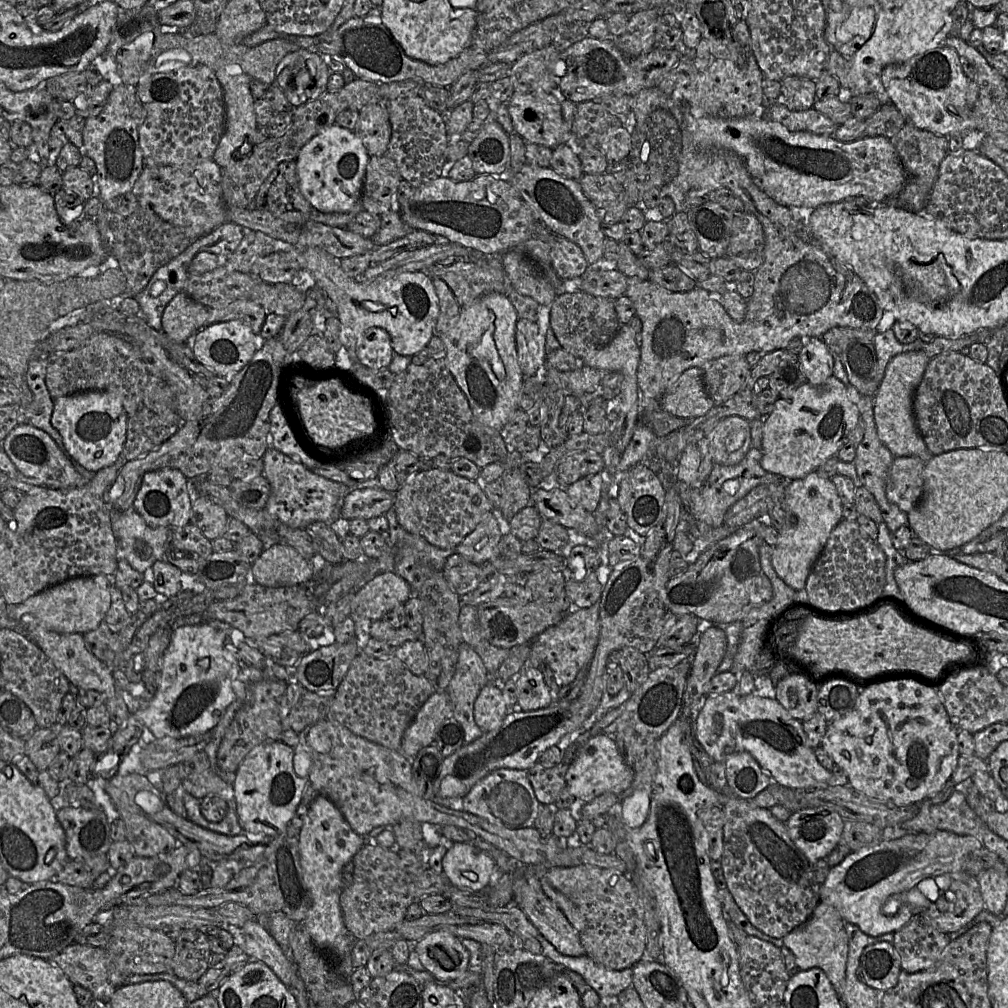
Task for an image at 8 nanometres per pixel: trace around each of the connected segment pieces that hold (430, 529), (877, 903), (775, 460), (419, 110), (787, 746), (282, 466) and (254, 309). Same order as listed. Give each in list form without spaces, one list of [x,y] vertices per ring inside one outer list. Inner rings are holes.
[[[432,468],[416,473],[395,493],[393,507],[397,521],[411,534],[426,539],[442,549],[455,549],[469,535],[494,506],[474,481],[451,470]]]
[[[936,831],[932,833],[908,833],[904,836],[896,839],[881,839],[876,844],[873,844],[871,846],[867,846],[864,848],[861,848],[860,850],[856,852],[850,852],[845,859],[840,862],[838,865],[830,868],[830,871],[826,877],[826,880],[824,883],[820,886],[820,900],[828,903],[829,905],[833,906],[840,914],[840,916],[843,918],[843,920],[846,923],[851,923],[860,928],[860,930],[872,937],[877,937],[886,933],[895,933],[901,928],[903,928],[906,924],[910,922],[911,919],[917,918],[919,914],[921,914],[925,909],[923,908],[917,908],[916,906],[910,904],[910,903],[903,903],[903,895],[908,893],[914,888],[917,888],[918,891],[925,896],[922,891],[918,888],[918,884],[928,878],[934,878],[938,875],[946,874],[946,873],[956,873],[956,872],[962,872],[963,871],[963,863],[965,858],[973,851],[980,849],[983,847],[980,840],[974,836],[970,835],[957,835],[948,831]],[[893,902],[900,902],[900,907],[897,910],[897,912],[893,915],[886,914],[886,910],[888,908],[888,904],[891,904]]]
[[[834,375],[819,386],[805,382],[792,392],[779,395],[772,412],[763,420],[762,468],[786,480],[806,477],[829,458],[837,456],[837,452],[857,425],[859,417],[859,410],[848,398],[846,387]]]
[[[419,95],[385,101],[391,125],[391,138],[385,155],[395,162],[402,179],[416,188],[440,177],[449,146],[445,116],[428,106]]]
[[[732,691],[704,698],[695,721],[696,738],[713,759],[723,762],[732,753],[748,752],[769,774],[773,783],[791,789],[813,790],[827,787],[831,773],[818,762],[814,750],[808,746],[802,722],[792,718],[776,699],[749,695],[736,695]]]
[[[269,447],[263,455],[263,475],[270,483],[270,495],[265,511],[280,523],[294,529],[305,529],[309,524],[321,521],[329,525],[334,518],[335,507],[341,509],[343,498],[354,489],[342,483],[316,475],[303,464]]]
[[[237,300],[222,308],[209,309],[207,325],[231,320],[241,320],[250,326],[255,335],[260,334],[267,311],[251,300]]]

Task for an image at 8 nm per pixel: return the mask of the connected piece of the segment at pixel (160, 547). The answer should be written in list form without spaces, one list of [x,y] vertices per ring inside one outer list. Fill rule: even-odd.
[[[137,511],[112,512],[112,529],[119,546],[119,559],[124,558],[137,571],[148,574],[153,564],[164,559],[165,544],[168,540],[169,527],[153,528],[149,526]]]

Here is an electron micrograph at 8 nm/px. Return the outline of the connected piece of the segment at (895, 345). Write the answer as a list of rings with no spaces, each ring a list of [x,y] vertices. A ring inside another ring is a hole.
[[[891,329],[881,333],[877,333],[873,345],[877,357],[876,382],[880,384],[882,381],[885,369],[889,361],[896,355],[909,351],[918,351],[923,345],[923,341],[916,339],[912,343],[900,343]]]

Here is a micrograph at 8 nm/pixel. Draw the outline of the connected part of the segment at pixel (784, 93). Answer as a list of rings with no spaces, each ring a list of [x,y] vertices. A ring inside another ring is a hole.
[[[792,77],[781,81],[778,103],[794,111],[804,111],[815,102],[815,81],[809,78]]]

